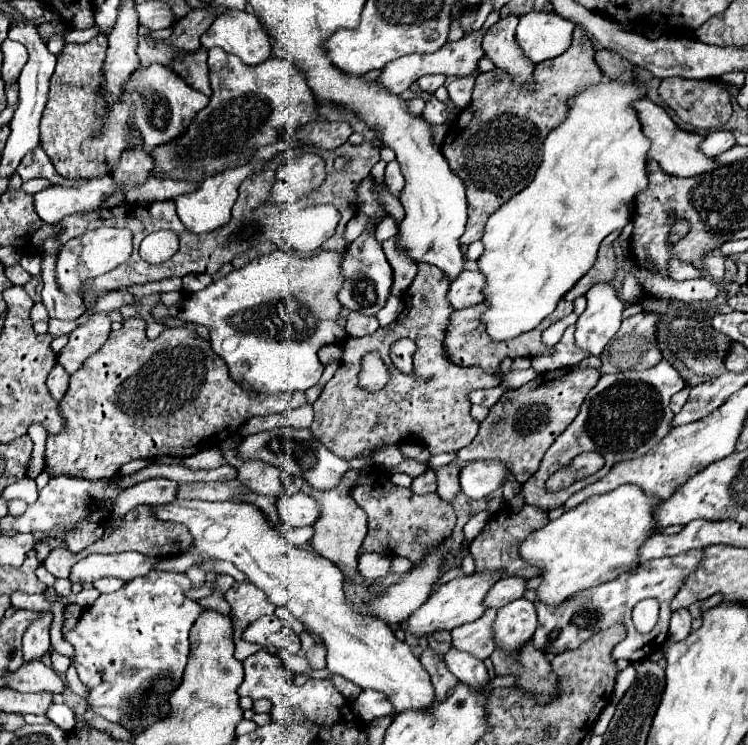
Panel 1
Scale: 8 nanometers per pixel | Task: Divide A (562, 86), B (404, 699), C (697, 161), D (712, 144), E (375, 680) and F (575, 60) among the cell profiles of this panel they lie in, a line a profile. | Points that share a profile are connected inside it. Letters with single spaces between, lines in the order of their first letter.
A F
B E
C
D

